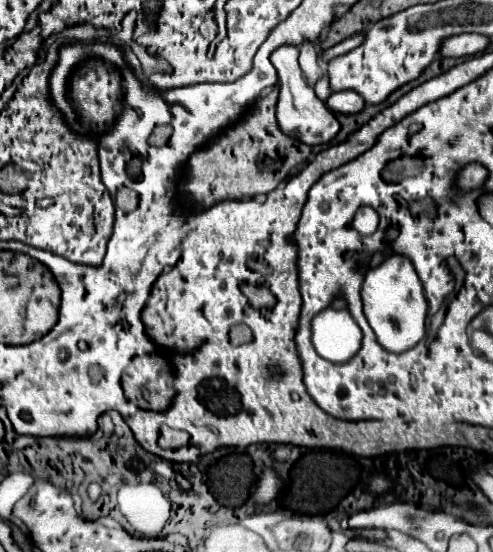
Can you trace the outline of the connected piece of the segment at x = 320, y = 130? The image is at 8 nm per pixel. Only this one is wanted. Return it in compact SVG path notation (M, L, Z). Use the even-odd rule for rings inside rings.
M278 48L270 60L278 68L278 78L280 78L280 100L276 106L278 128L286 136L298 138L300 142L310 144L310 146L330 142L338 134L340 124L338 124L336 116L328 110L328 106L316 96L314 88L310 88L306 84L302 70L300 70L300 64L298 64L298 48Z

